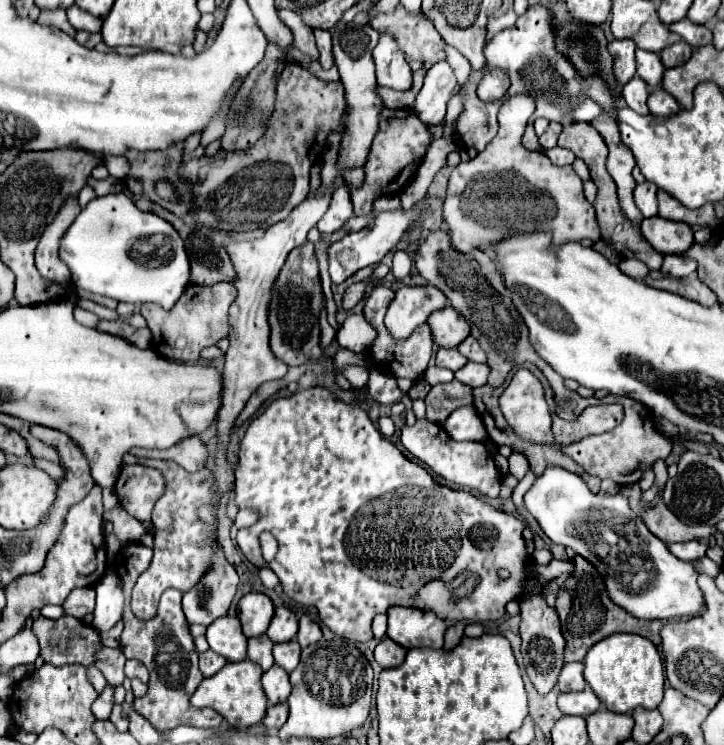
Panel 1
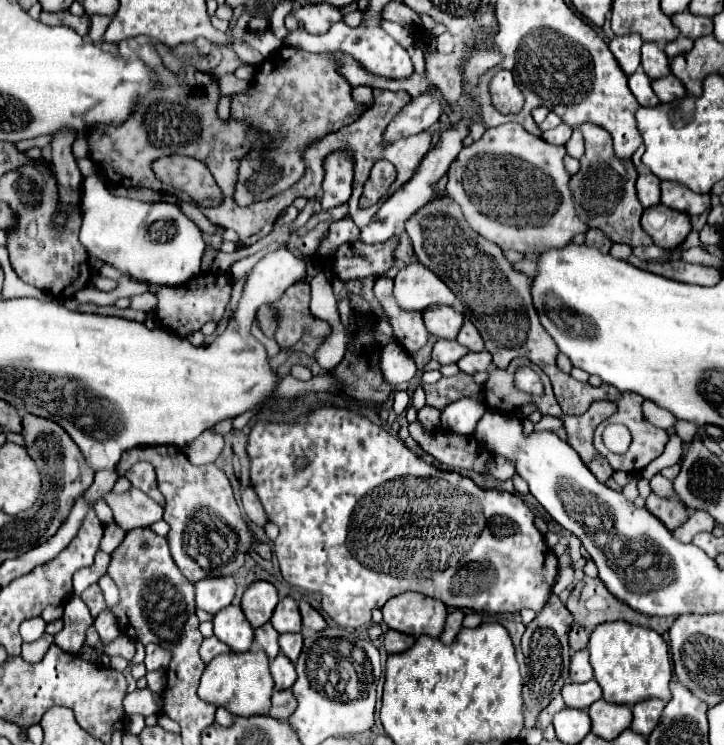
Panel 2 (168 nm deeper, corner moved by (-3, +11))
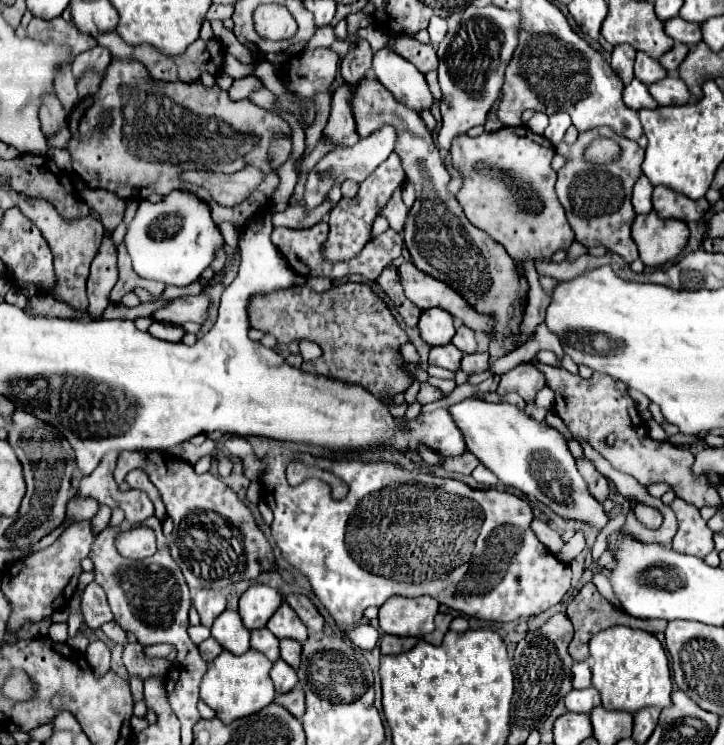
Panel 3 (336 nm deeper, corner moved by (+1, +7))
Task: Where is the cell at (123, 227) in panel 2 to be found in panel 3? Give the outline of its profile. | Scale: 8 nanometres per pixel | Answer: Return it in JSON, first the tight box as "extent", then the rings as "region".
{"extent":[126,189,224,285],"region":[[[178,189],[164,195],[158,203],[140,203],[134,221],[126,231],[126,249],[132,257],[134,271],[144,279],[162,281],[166,285],[194,283],[224,245],[222,233],[212,221],[210,207],[194,193]]]}

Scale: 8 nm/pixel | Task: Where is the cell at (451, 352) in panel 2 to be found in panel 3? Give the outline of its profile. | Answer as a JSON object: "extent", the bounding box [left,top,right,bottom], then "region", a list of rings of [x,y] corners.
{"extent":[430,343,464,371],"region":[[[452,343],[430,349],[430,365],[442,367],[442,369],[458,371],[462,357],[464,357],[464,353],[460,349],[456,349]]]}

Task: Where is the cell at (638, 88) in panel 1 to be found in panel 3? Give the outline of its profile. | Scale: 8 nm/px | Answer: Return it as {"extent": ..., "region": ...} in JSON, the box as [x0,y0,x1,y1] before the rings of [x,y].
{"extent":[624,79,658,111],"region":[[[634,79],[630,85],[624,87],[624,103],[628,107],[636,109],[636,111],[642,109],[642,107],[648,107],[648,109],[658,107],[654,97],[648,93],[648,87],[642,81],[638,81],[638,79]]]}

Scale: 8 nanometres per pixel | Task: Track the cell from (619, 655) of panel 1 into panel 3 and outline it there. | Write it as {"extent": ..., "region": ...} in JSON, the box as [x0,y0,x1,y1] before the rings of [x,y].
{"extent":[590,627,672,713],"region":[[[610,627],[590,639],[592,657],[592,685],[602,697],[604,709],[622,709],[636,713],[644,707],[670,707],[672,673],[668,665],[668,655],[662,643],[648,631],[630,627]]]}

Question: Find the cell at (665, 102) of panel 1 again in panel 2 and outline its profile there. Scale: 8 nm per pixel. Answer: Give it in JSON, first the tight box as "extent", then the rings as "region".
{"extent":[652,75,686,103],"region":[[[666,75],[662,79],[654,79],[652,81],[652,89],[656,93],[656,97],[662,101],[662,103],[670,103],[674,99],[680,99],[686,95],[686,89],[684,85],[674,77],[674,75]]]}

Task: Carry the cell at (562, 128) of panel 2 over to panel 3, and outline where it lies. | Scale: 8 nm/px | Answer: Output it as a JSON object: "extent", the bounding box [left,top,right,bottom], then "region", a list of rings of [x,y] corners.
{"extent":[544,113,572,145],"region":[[[554,113],[554,115],[550,117],[548,129],[544,131],[544,137],[546,137],[552,145],[558,145],[570,125],[572,125],[572,121],[570,121],[570,115],[568,115],[568,113]]]}

